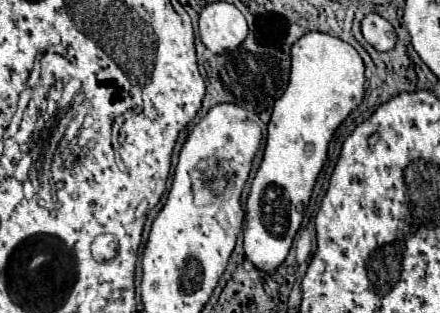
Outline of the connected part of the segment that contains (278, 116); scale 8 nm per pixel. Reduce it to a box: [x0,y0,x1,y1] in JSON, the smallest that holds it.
[244,31,364,271]

